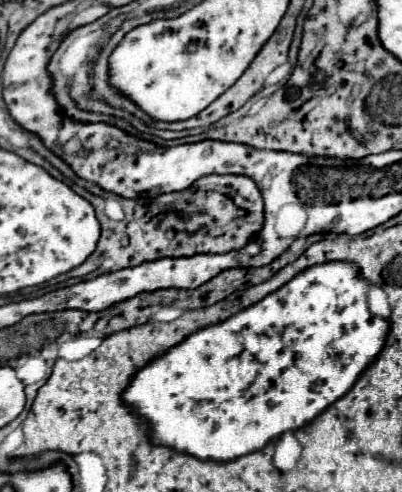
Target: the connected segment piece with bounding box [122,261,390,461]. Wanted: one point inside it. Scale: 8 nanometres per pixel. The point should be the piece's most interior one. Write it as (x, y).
(228, 389)

